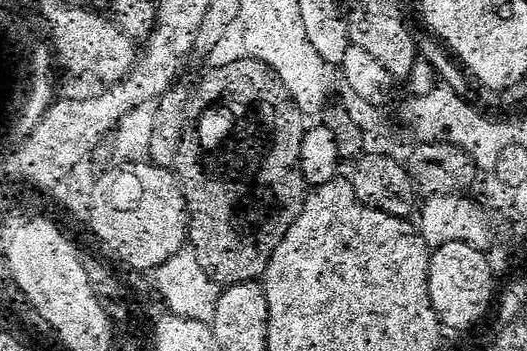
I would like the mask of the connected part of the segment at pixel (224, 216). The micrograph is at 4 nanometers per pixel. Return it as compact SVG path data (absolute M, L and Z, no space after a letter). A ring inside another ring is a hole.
M242 55L239 61L230 61L227 65L212 70L202 81L202 101L206 106L203 107L198 122L194 121L188 135L182 138L178 157L172 166L189 210L188 245L189 248L194 248L193 260L196 265L219 287L258 281L270 266L276 247L292 223L296 223L306 202L308 186L300 169L300 143L306 134L308 121L276 71L249 55ZM230 145L244 145L250 149L244 149L242 153L238 151L240 157L234 161L234 157L228 159L228 151L224 151ZM218 161L224 165L222 169L216 167ZM204 169L206 173L210 171L214 175L206 183L200 183L198 173Z

